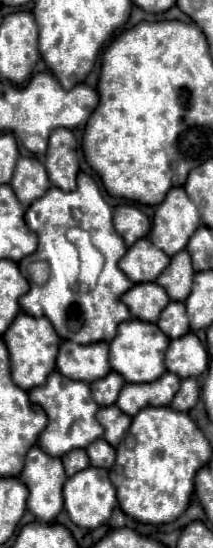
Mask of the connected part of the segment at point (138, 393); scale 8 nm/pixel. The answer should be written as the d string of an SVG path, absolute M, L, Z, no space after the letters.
M165 373L153 383L125 383L121 395L117 399L117 407L125 411L129 417L137 415L143 407L163 407L169 405L173 395L177 393L179 377L173 373Z

